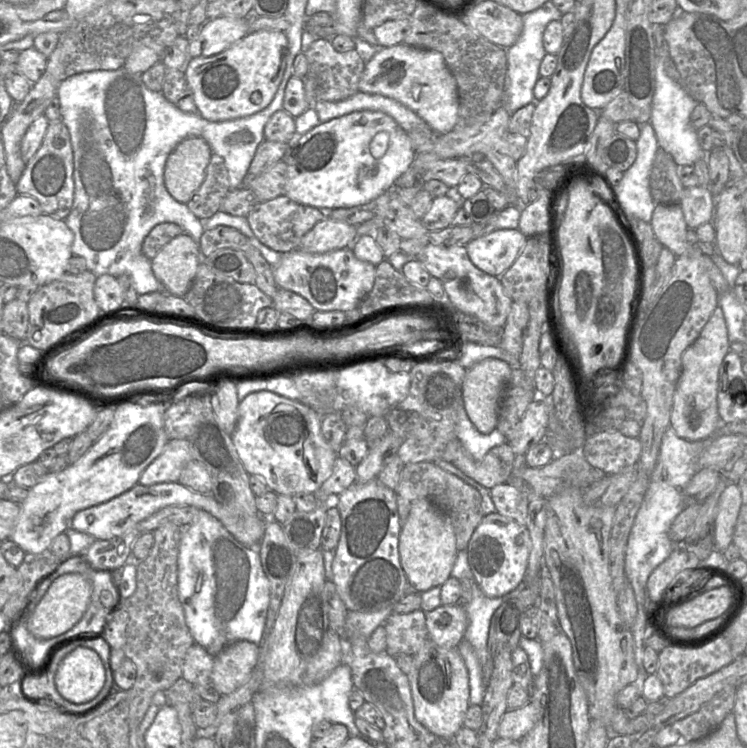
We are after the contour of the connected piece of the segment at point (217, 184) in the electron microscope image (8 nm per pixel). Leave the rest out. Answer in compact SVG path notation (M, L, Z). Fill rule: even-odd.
M212 153L205 179L187 206L198 219L209 219L221 210L222 201L230 190L224 159Z

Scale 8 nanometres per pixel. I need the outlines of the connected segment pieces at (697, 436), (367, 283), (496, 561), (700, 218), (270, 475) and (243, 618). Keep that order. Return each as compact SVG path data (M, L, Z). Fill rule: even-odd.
M717 307L699 337L682 355L682 371L673 396L670 427L688 441L713 439L722 426L718 414L717 393L720 366L730 351L728 331L721 307Z
M349 247L325 254L314 254L300 249L281 254L280 262L274 267L277 286L302 296L316 311L346 312L356 308L373 287L376 266L357 259Z
M497 511L483 517L469 540L467 558L474 581L485 596L505 596L524 581L531 547L532 542L526 526Z
M697 185L684 188L679 205L690 229L712 222L714 217L714 197L707 187Z
M270 391L247 395L239 402L237 425L231 434L247 473L260 477L277 495L319 491L338 457L321 433L321 417L309 406Z
M200 510L198 519L188 527L181 527L181 539L178 555L178 597L184 609L186 624L196 644L202 646L207 652L215 657L221 650L237 641L249 641L261 645L265 638L265 624L268 607L270 604L270 582L263 571L259 552L245 547L237 541L222 523L206 511Z

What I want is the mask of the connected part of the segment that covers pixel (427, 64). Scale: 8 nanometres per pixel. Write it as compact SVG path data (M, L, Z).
M405 43L379 48L366 62L358 90L384 95L402 103L421 117L436 134L452 131L458 120L457 82L444 56L436 50L416 48Z

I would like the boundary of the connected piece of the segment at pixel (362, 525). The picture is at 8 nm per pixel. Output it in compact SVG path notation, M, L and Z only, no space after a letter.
M377 478L366 483L354 482L333 503L341 517L341 535L332 563L337 592L348 611L376 612L393 609L409 593L411 586L399 556L401 521L396 493Z

